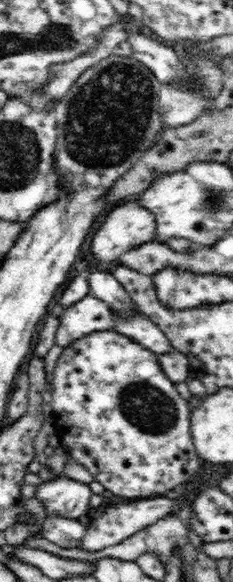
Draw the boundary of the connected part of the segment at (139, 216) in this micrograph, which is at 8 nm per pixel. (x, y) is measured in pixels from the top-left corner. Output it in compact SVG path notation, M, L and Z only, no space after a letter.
M137 203L118 205L106 219L106 225L96 231L90 251L96 263L114 261L140 244L155 241L153 214Z

